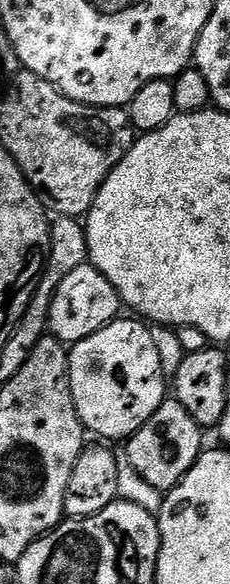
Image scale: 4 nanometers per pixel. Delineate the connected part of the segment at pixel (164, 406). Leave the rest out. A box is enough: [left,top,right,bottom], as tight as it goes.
[126,398,205,494]

